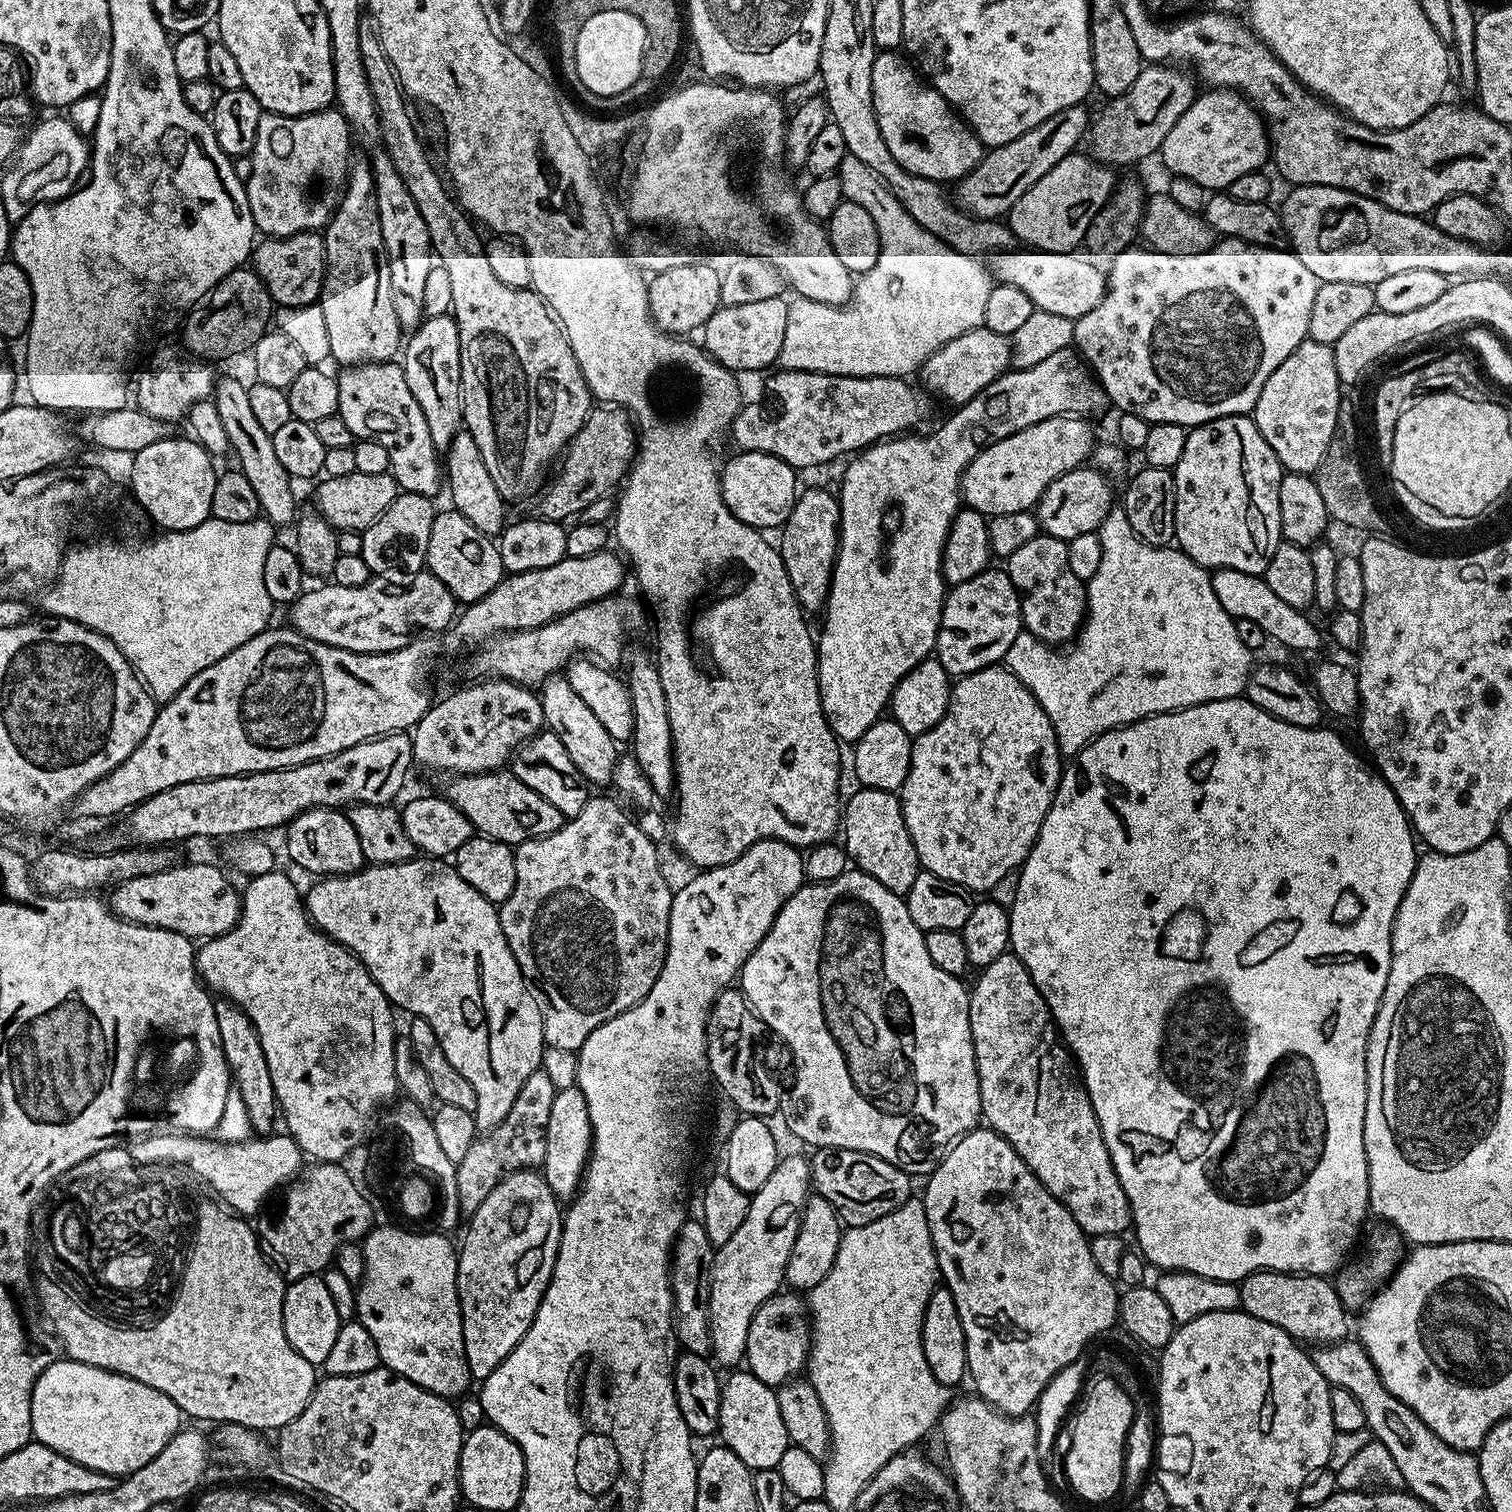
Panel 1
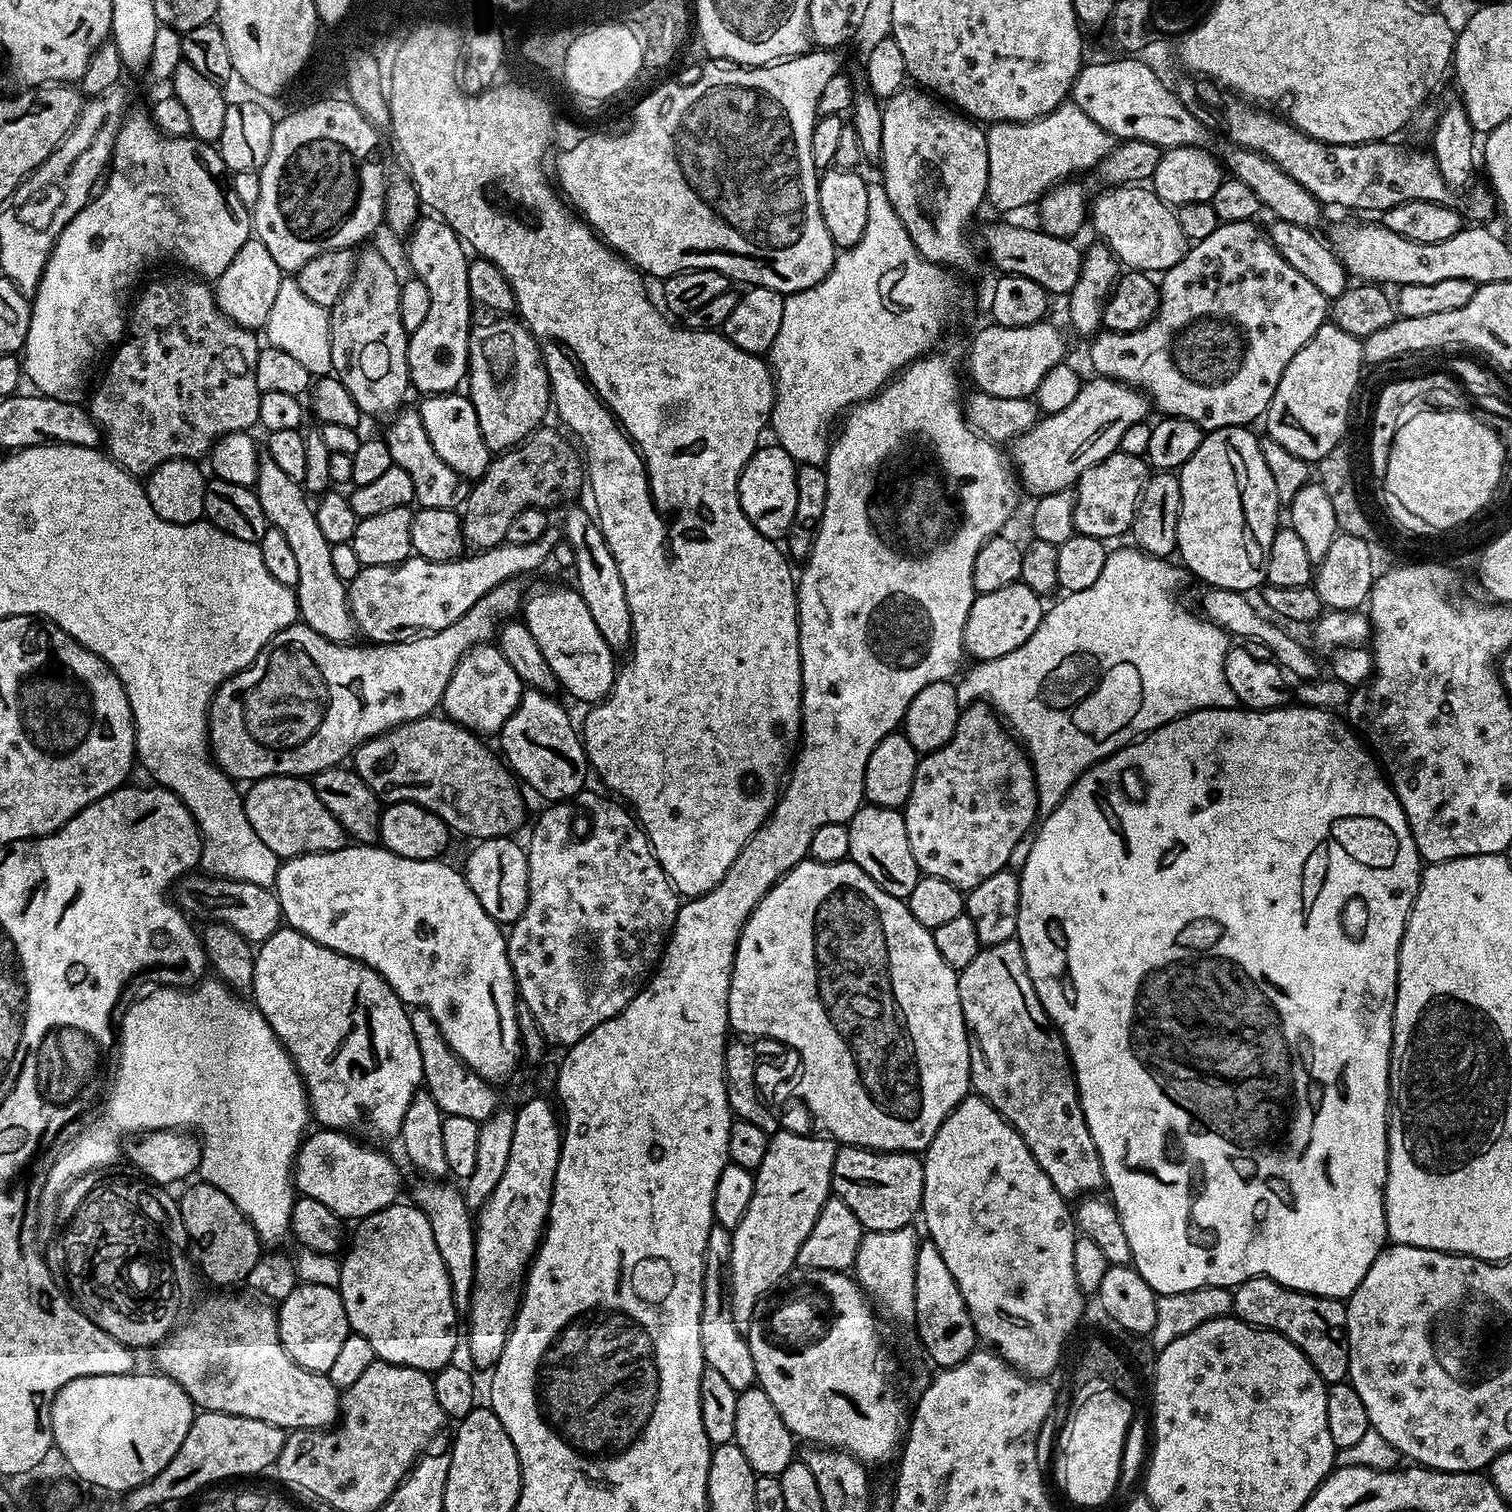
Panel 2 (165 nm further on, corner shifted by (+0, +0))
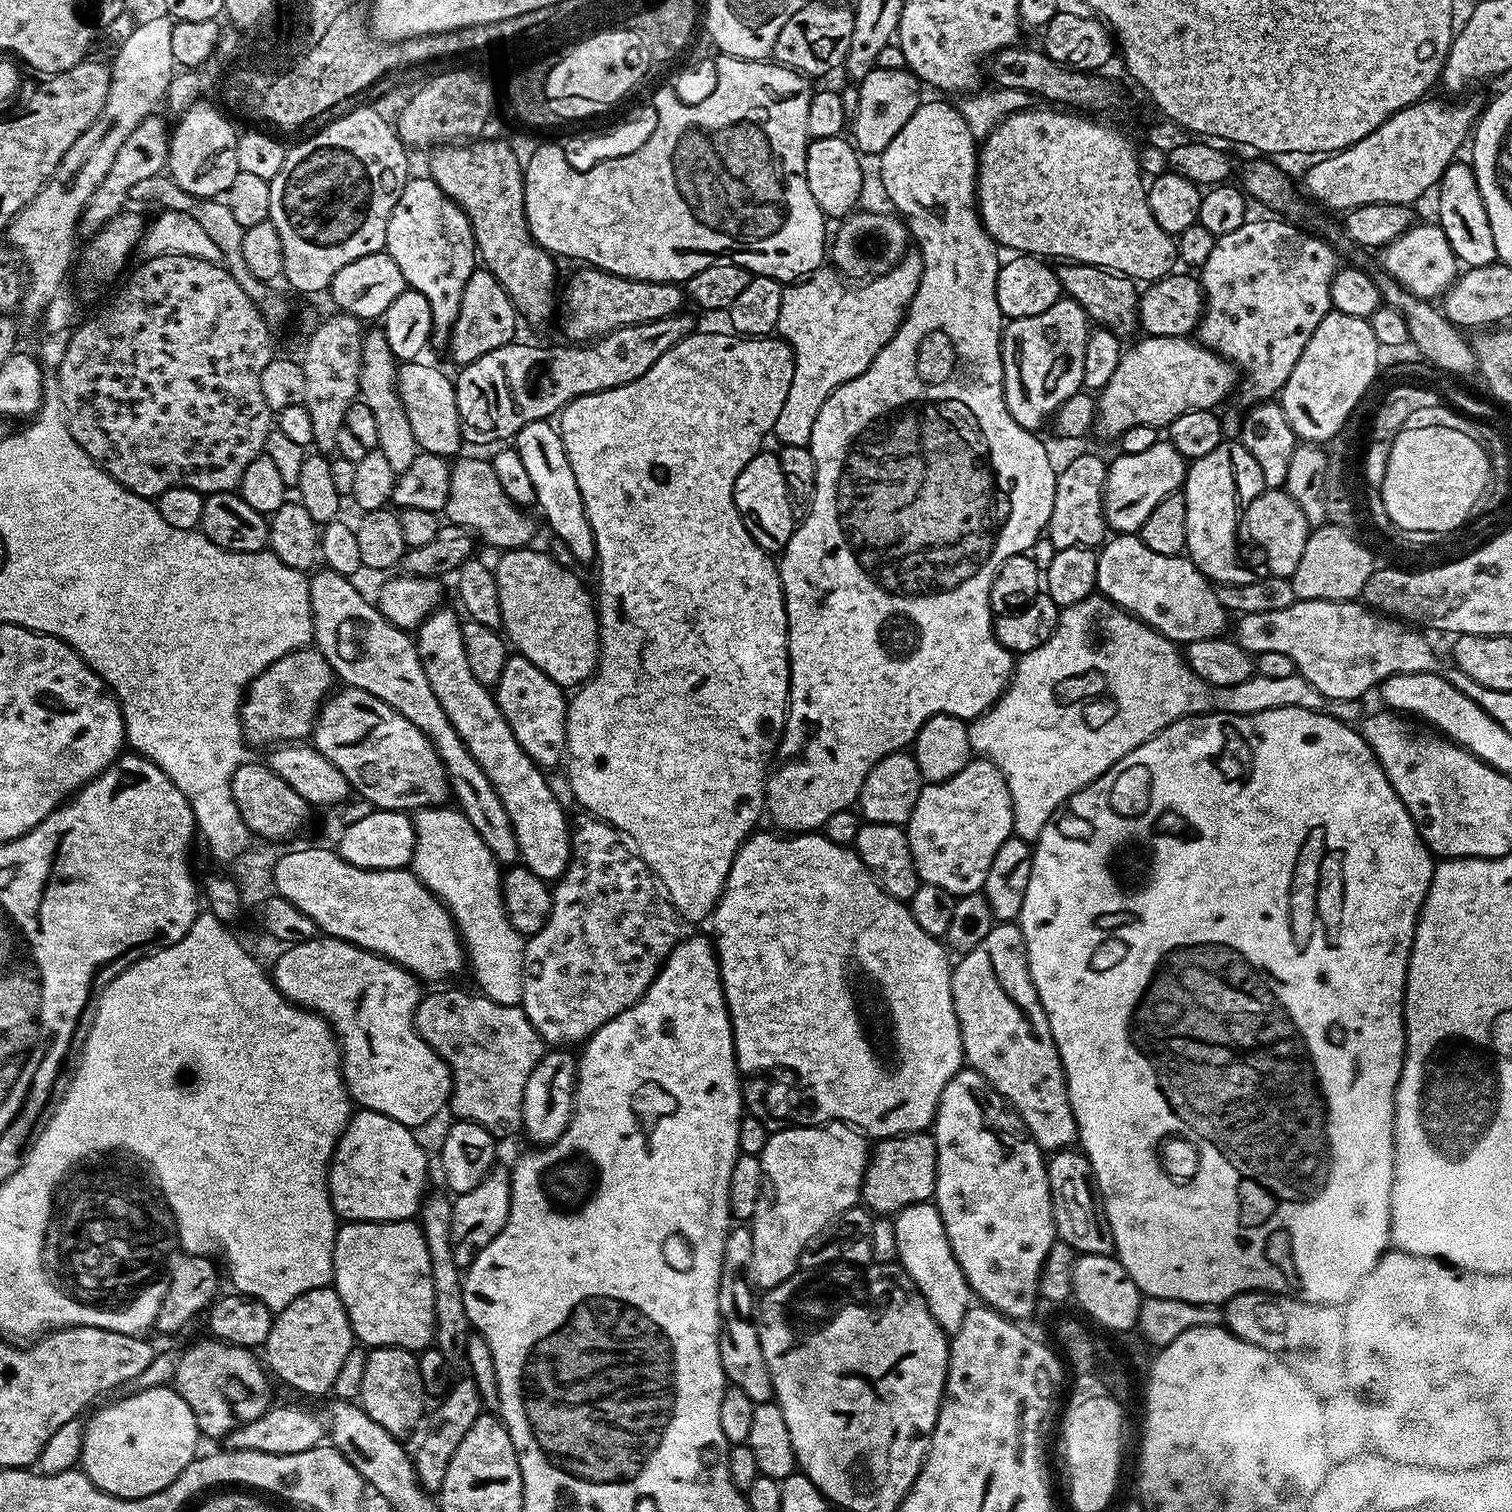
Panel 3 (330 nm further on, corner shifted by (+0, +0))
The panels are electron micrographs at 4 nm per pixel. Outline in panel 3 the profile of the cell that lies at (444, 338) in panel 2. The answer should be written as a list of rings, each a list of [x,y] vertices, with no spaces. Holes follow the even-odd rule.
[[[427,175],[409,179],[408,184],[398,194],[398,202],[394,202],[394,210],[390,214],[390,222],[386,222],[386,251],[394,262],[398,262],[398,270],[402,270],[405,285],[411,291],[422,294],[430,302],[432,315],[433,345],[447,345],[448,337],[452,334],[452,327],[458,316],[462,302],[462,290],[466,290],[466,282],[470,282],[470,274],[477,271],[478,253],[476,240],[472,237],[472,227],[468,216],[443,192]]]

